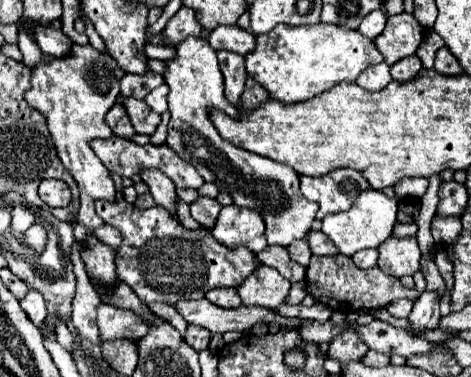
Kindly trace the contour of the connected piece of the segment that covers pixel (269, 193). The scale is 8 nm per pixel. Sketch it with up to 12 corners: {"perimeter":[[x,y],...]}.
{"perimeter":[[188,36],[166,60],[166,144],[254,208],[268,244],[304,238],[318,212],[286,164],[220,138],[216,50]]}

